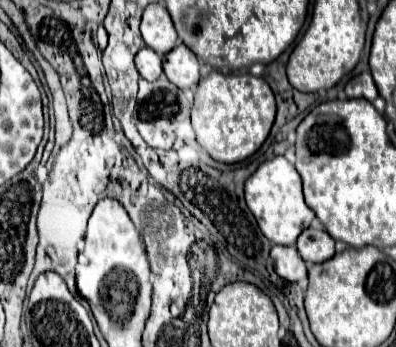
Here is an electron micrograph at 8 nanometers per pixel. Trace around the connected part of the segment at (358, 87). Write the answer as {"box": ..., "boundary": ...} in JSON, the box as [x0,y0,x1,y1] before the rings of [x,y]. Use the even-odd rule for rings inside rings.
{"box":[345,72,379,102],"boundary":[[[361,72],[359,76],[353,76],[345,86],[345,94],[347,94],[347,98],[365,98],[369,102],[379,96],[369,72]]]}

